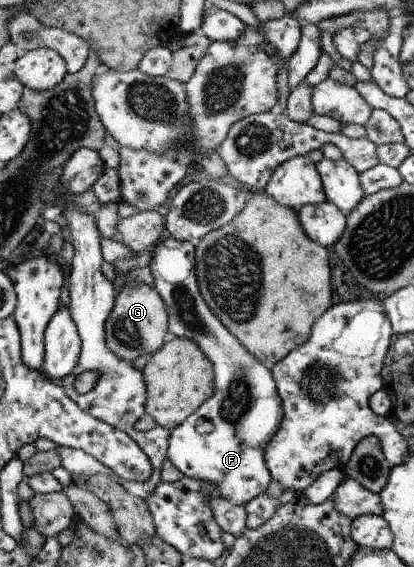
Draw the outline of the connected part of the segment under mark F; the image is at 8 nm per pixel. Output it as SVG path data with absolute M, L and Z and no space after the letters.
M168 236L151 249L152 258L148 267L153 271L153 288L164 298L168 308L169 332L180 338L194 340L201 346L202 352L214 364L216 389L224 390L228 396L224 400L206 400L206 404L202 403L202 408L198 407L198 412L194 411L180 427L171 430L169 458L185 477L212 482L218 486L222 498L230 500L236 506L245 506L250 500L266 493L273 479L265 454L270 440L281 428L285 409L272 370L262 364L248 348L244 348L206 304L197 281L196 250L196 245L190 241L180 241Z

